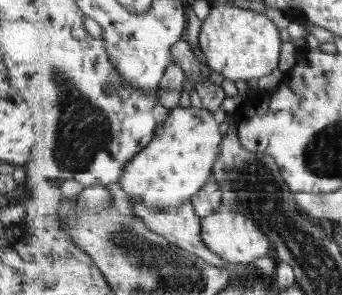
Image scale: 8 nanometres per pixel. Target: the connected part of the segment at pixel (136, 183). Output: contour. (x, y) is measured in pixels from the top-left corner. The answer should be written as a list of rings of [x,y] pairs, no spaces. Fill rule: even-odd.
[[[175,107],[155,134],[147,148],[143,149],[123,170],[119,182],[129,201],[143,200],[145,206],[164,211],[186,205],[206,186],[214,174],[215,161],[222,149],[221,124],[206,109]]]

